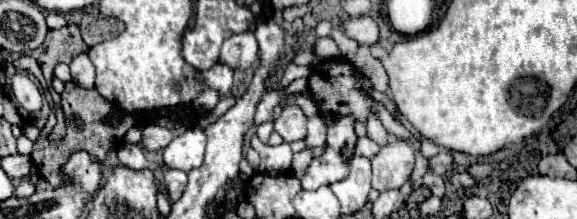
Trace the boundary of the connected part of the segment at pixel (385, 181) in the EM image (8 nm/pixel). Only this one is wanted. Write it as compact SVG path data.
M399 138L389 140L373 158L373 188L379 192L401 188L411 176L413 166L415 156L409 142Z

